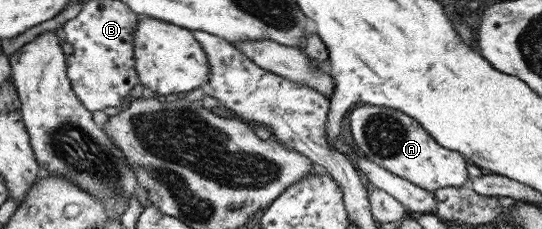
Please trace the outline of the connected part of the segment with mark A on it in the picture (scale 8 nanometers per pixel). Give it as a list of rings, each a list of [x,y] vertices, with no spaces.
[[[361,105],[349,112],[348,119],[353,142],[363,152],[366,160],[381,166],[383,170],[431,192],[438,188],[468,185],[471,177],[467,175],[465,158],[457,152],[439,146],[416,121],[413,121],[413,118],[399,113],[397,110],[383,108],[383,106]]]

